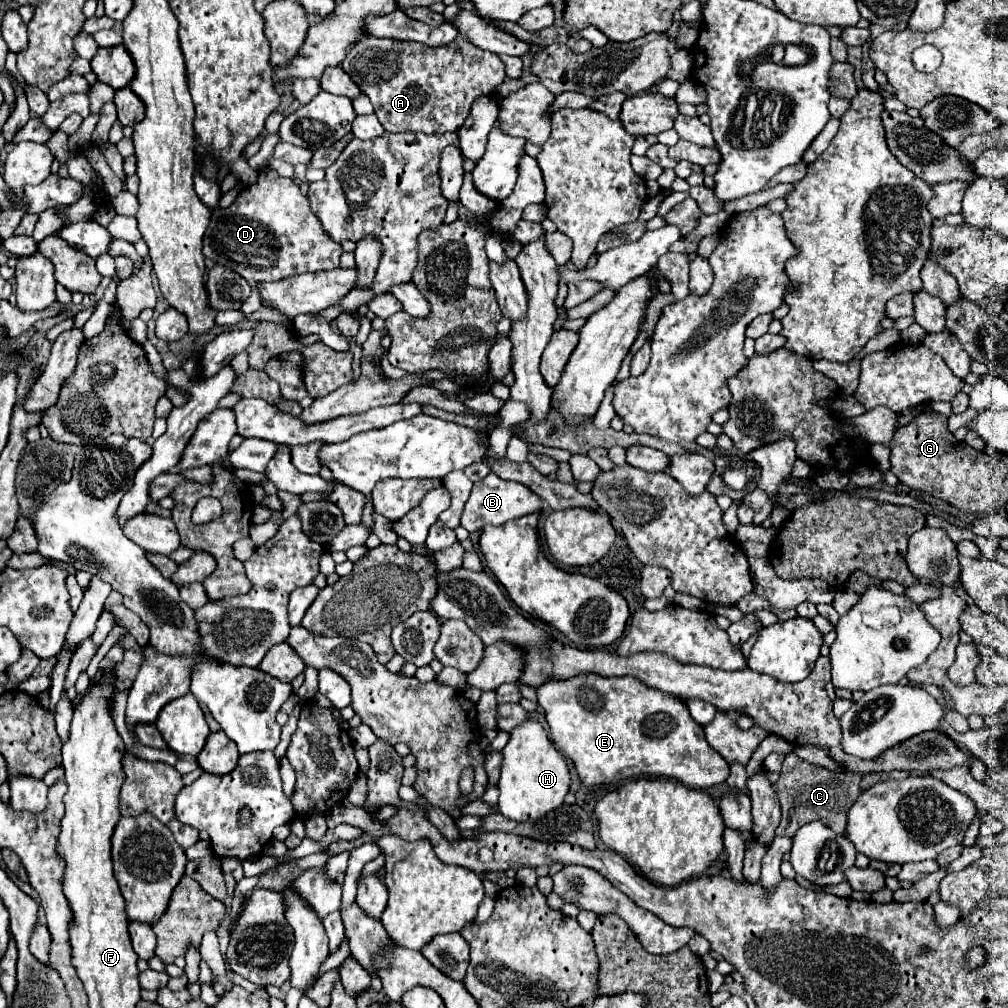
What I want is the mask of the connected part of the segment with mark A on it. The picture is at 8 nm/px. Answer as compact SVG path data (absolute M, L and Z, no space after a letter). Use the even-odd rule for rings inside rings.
M460 35L456 41L452 41L452 45L442 47L428 47L416 41L368 37L348 51L348 57L340 63L340 67L350 75L360 91L370 97L374 115L388 133L402 133L404 129L412 129L414 133L446 133L458 129L468 117L472 101L480 95L492 95L506 77L504 63L498 59L498 55L468 45L468 41L464 41Z

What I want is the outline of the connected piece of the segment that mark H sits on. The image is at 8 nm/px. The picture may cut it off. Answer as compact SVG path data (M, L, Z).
M526 719L510 731L510 741L502 749L500 767L500 799L498 809L504 817L514 821L536 821L548 811L564 803L570 785L570 771L564 755L552 745L540 721Z

